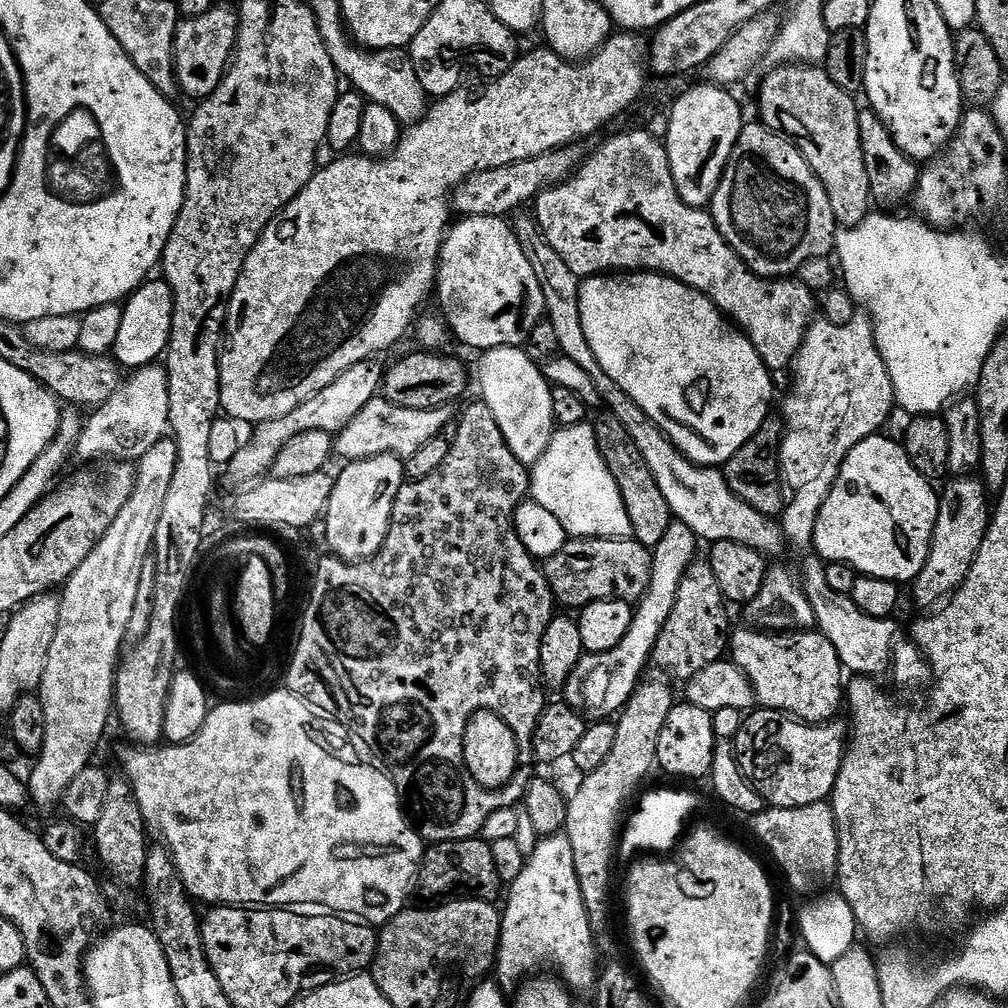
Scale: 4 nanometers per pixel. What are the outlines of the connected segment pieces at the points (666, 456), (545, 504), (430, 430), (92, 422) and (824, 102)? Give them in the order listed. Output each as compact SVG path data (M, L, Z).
M603 370L597 371L594 379L597 393L601 397L604 395L604 400L608 403L605 405L628 427L633 442L644 453L648 467L656 475L658 486L666 494L668 505L672 507L673 517L679 523L685 524L691 532L696 533L701 541L752 542L752 539L763 530L766 517L746 502L742 502L742 498L738 498L738 494L730 490L723 471L712 466L693 464L691 460L679 455L672 456L673 449L657 428L655 419L638 407L634 398L621 390Z
M591 423L575 424L569 428L561 427L549 441L547 451L535 461L530 472L530 492L535 503L543 511L553 512L564 524L569 537L577 536L615 536L628 538L633 535L630 514L624 505L624 499L620 493L620 487L611 469L608 467L608 459L600 448L596 437L595 427Z
M386 398L371 400L350 422L334 436L334 452L344 462L369 460L375 456L399 456L410 458L430 438L441 435L452 416L453 409L442 408L404 408L401 404L390 402Z
M159 363L137 368L123 381L120 388L105 404L93 411L92 417L80 432L80 441L75 441L74 452L84 460L100 462L105 458L139 461L141 456L160 440L169 435L170 390L168 373Z
M789 64L777 67L764 80L760 88L760 100L772 112L781 112L788 120L793 120L806 135L812 139L816 152L820 155L820 161L815 161L816 175L824 183L828 191L830 202L834 206L834 214L837 221L844 226L855 226L869 215L871 204L874 204L872 187L870 186L870 174L866 170L866 158L862 148L862 134L860 133L861 109L856 108L853 93L842 90L834 78L823 67L809 66L806 64Z

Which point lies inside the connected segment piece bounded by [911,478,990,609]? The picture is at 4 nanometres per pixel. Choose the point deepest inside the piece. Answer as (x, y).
(963, 518)

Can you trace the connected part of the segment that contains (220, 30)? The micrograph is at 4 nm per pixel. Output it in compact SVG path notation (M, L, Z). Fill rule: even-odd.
M217 6L206 14L198 14L181 19L176 28L176 55L174 57L174 80L188 96L193 96L196 102L202 102L212 95L213 90L224 80L224 73L228 71L233 59L236 47L236 35L240 32L240 22L237 13L230 9Z

